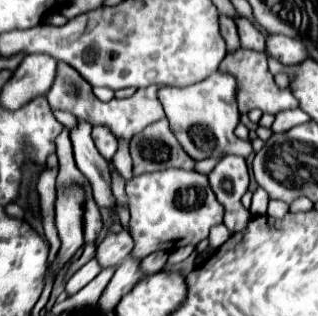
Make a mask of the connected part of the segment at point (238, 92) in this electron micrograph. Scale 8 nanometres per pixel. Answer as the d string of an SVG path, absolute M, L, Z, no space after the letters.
M239 47L237 51L233 53L227 53L225 59L221 61L219 65L219 71L221 73L231 73L237 81L237 87L235 87L235 97L237 97L237 105L239 105L239 111L241 113L247 113L249 109L261 109L263 113L271 113L271 115L277 115L279 111L285 111L285 109L295 109L299 107L299 101L291 95L291 89L279 89L273 81L273 75L269 73L267 69L267 55L265 53L255 53L255 51L249 51L249 49L243 49Z

